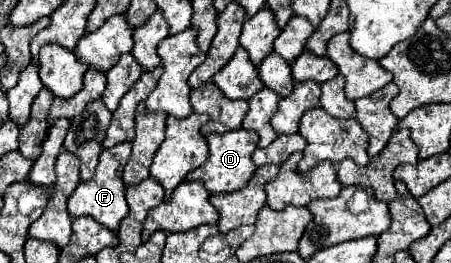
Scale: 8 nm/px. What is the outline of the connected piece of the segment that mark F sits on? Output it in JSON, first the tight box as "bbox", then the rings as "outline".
{"bbox":[67,142,131,232],"outline":[[[121,142],[121,144],[117,144],[113,148],[105,148],[101,152],[99,164],[95,168],[95,176],[87,182],[81,182],[67,200],[71,216],[83,216],[83,214],[93,216],[105,228],[111,228],[113,232],[117,232],[121,220],[129,214],[129,206],[125,202],[125,184],[121,178],[123,168],[129,160],[129,154],[131,154],[131,142]]]}

